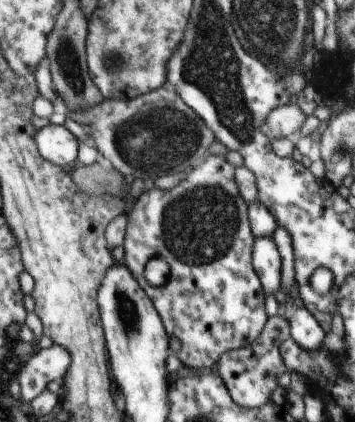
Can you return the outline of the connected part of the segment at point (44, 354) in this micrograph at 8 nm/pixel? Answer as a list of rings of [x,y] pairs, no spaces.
[[[53,344],[50,348],[33,351],[32,357],[18,373],[17,380],[21,385],[21,400],[18,400],[18,405],[28,406],[37,395],[46,390],[50,381],[62,379],[70,364],[70,354],[62,346]]]

